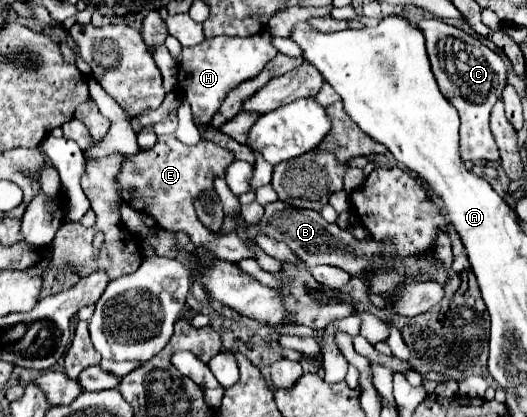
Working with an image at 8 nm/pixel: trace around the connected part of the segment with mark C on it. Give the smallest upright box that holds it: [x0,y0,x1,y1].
[418,19,506,161]

